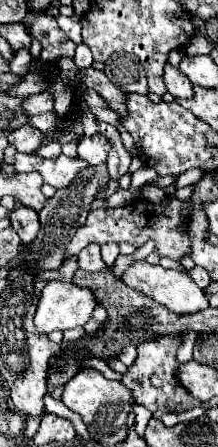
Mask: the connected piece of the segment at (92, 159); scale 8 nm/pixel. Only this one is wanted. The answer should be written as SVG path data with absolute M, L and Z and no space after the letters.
M97 133L93 137L83 137L79 141L77 157L87 161L89 165L101 165L101 163L105 163L109 149L111 149L109 141L101 133Z

